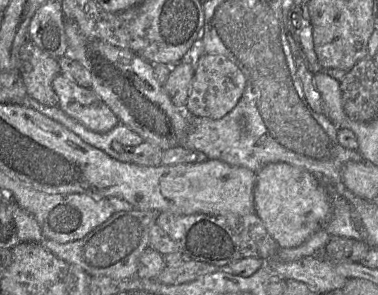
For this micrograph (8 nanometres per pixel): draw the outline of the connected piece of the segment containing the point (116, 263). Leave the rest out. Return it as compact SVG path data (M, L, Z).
M132 209L114 213L84 238L67 243L44 239L41 243L53 255L81 268L90 276L130 279L136 276L142 253L150 247L149 230L156 224L159 212Z

